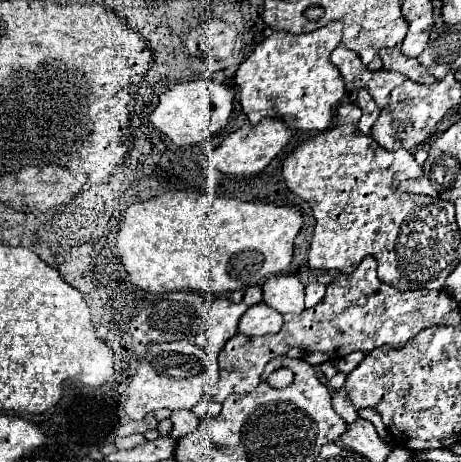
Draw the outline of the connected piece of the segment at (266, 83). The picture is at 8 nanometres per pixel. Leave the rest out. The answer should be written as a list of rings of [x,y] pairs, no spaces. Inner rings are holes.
[[[330,22],[324,28],[298,36],[290,32],[274,32],[270,38],[260,42],[252,52],[252,56],[238,66],[234,78],[236,86],[240,88],[242,110],[246,112],[250,124],[258,124],[262,118],[278,118],[296,130],[328,130],[334,108],[346,94],[344,80],[338,68],[328,58],[332,50],[340,44],[340,40],[342,40],[342,22]]]

